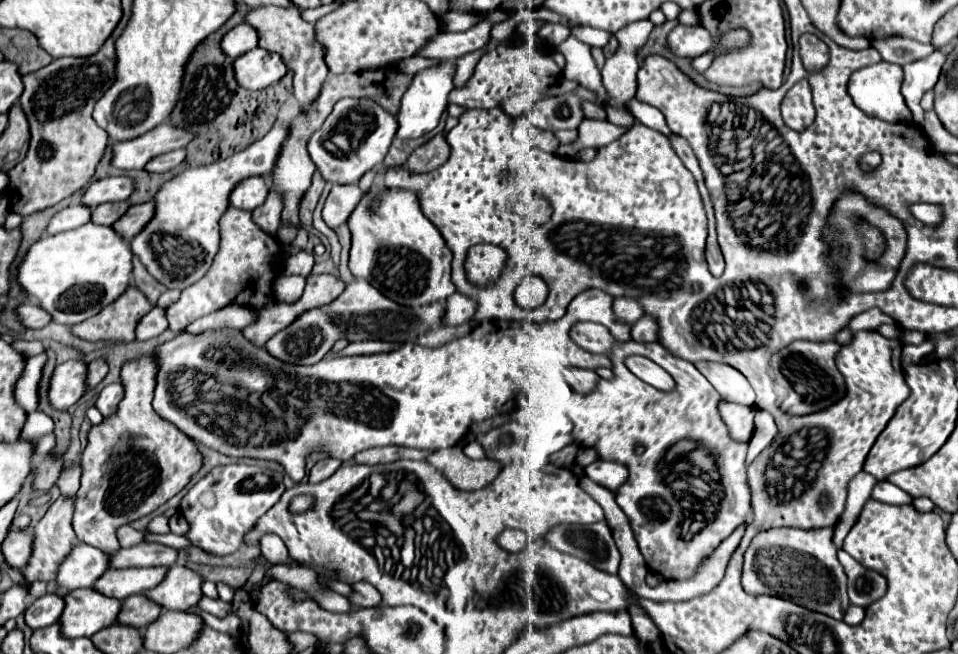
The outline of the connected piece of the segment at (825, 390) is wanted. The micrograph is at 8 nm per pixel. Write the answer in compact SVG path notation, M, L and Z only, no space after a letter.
M794 341L788 347L784 347L782 351L772 355L770 365L774 371L774 379L780 387L786 389L786 397L780 405L786 413L790 413L790 415L816 413L820 409L830 407L838 399L842 399L842 395L846 393L846 387L842 383L840 371L834 365L834 355L838 349L840 349L840 345L834 341L828 341L828 343Z

